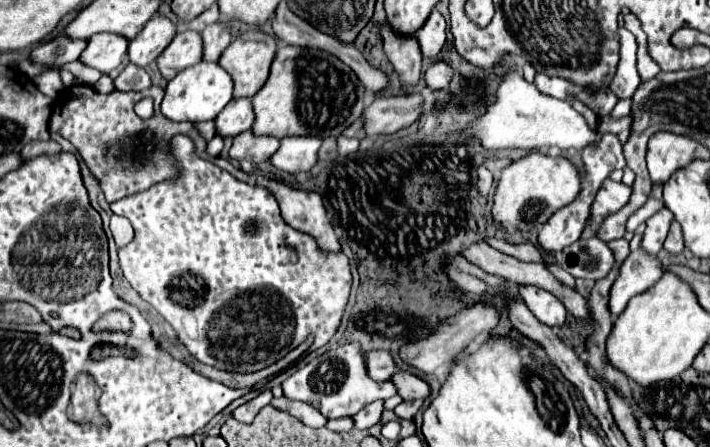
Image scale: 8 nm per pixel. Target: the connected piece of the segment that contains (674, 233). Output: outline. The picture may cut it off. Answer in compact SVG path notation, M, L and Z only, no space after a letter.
M672 221L672 225L670 225L668 237L666 237L666 241L664 241L664 249L666 249L668 253L674 253L674 255L678 255L678 253L684 249L682 229L680 229L680 225L678 225L676 221Z

